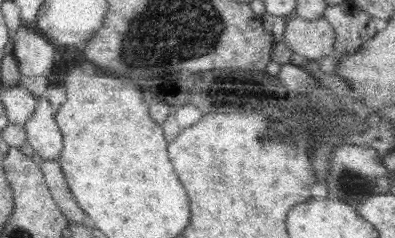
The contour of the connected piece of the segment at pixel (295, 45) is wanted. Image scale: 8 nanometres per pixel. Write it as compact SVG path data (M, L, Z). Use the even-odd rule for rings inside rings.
M295 16L286 23L283 38L298 61L321 59L333 54L336 32L324 17L305 20Z

